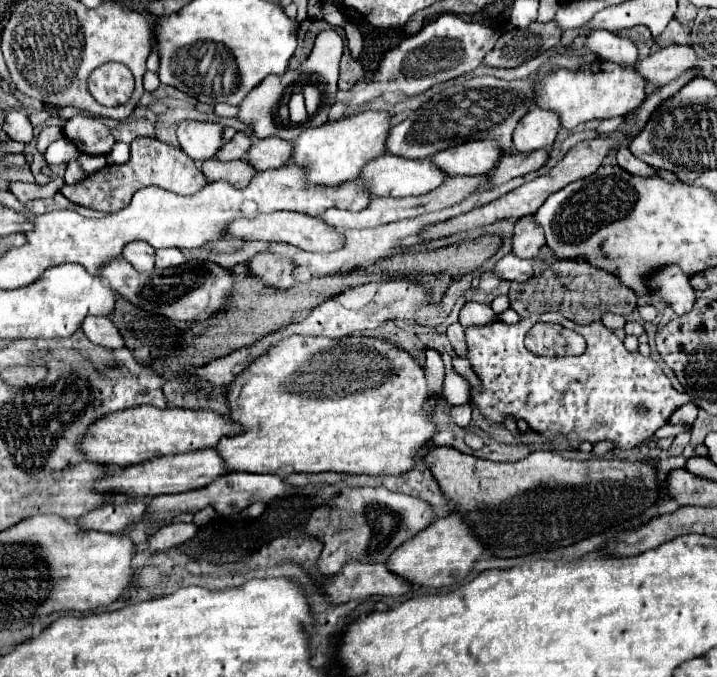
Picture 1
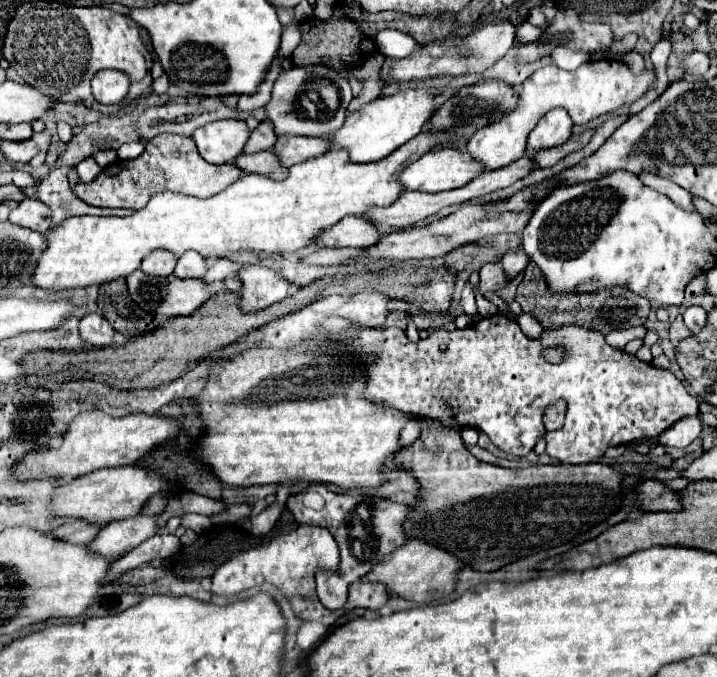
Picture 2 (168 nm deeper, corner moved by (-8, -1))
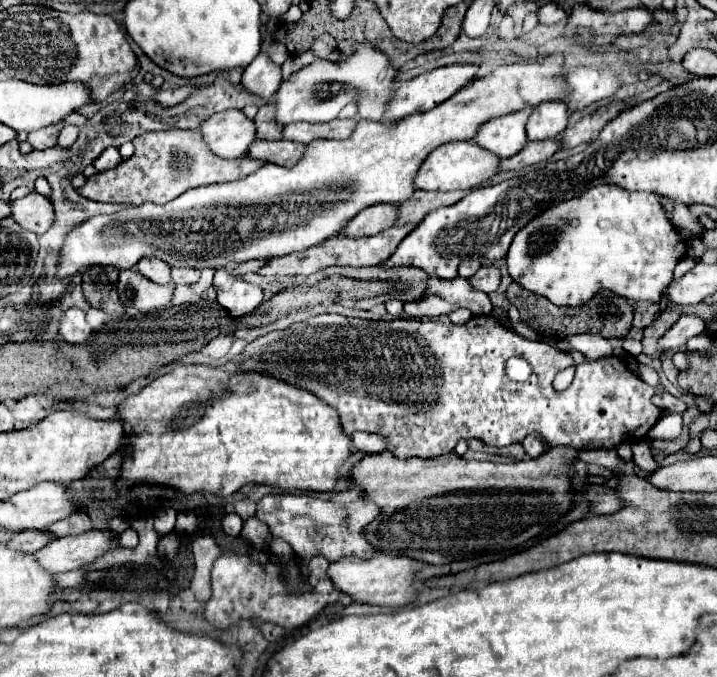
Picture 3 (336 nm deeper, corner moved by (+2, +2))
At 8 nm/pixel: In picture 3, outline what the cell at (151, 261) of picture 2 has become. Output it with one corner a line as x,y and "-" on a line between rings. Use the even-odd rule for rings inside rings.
144,257
140,263
136,263
136,271
140,271
144,277
148,277
154,283
170,283
170,265
156,257

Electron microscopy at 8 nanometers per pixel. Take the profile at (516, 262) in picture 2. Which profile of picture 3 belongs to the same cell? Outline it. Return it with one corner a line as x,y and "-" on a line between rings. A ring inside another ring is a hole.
482,265
482,267
476,271
476,275
470,277
470,283
472,283
472,287
478,289
478,291
492,293
492,291
498,289
500,279
502,279
502,275
500,275
500,269
498,269
498,267
494,267
494,265

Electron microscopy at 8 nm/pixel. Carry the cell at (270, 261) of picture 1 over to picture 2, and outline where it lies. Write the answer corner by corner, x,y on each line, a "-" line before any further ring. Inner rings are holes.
244,266
238,272
242,282
240,290
240,310
250,314
270,304
276,304
288,296
290,282
284,280
278,272
264,266

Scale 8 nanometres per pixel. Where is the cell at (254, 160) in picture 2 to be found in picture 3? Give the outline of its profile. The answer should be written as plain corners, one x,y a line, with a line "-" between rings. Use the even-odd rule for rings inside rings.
254,141
248,149
248,157
260,159
264,163
292,167
302,157
304,149
304,145
300,147
300,143
290,141

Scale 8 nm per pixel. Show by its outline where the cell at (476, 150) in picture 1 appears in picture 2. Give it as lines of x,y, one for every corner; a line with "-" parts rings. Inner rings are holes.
588,60
574,72
566,72
554,64
548,64
536,70
522,84
522,92
518,94
518,106
514,110
508,110
500,120
478,130
468,140
466,150
488,170
504,168
526,154
526,138
548,110
558,106
572,106
574,124
586,124
592,118
614,112
624,104
636,102
652,84
652,76
654,72
650,70
636,76
630,72
630,68
624,62
618,60

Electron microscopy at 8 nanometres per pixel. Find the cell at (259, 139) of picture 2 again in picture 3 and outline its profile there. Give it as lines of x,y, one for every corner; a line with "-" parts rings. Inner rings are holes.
266,103
258,109
254,123
256,123
256,139
258,141
264,141
264,139
266,141
278,141
280,139
282,127
274,119
274,105
272,103

